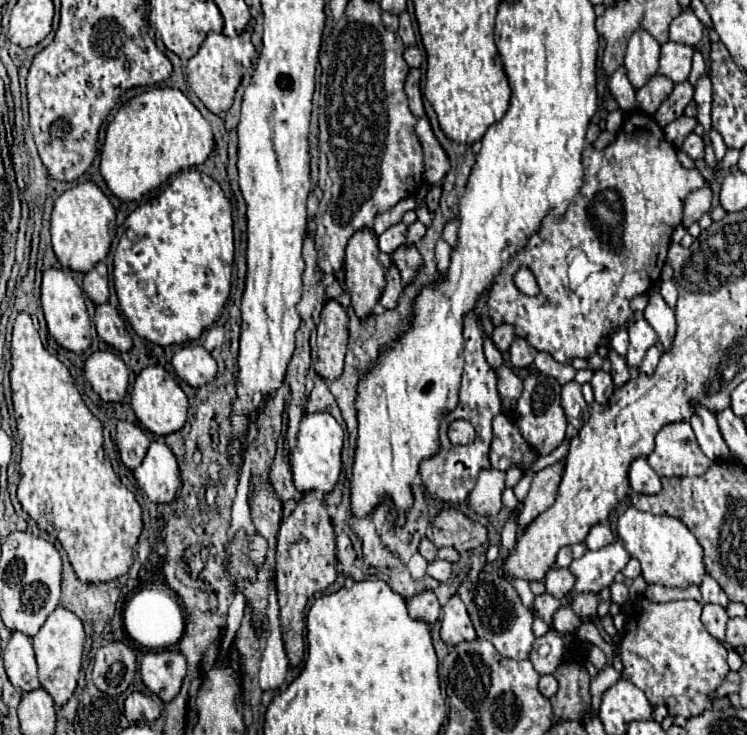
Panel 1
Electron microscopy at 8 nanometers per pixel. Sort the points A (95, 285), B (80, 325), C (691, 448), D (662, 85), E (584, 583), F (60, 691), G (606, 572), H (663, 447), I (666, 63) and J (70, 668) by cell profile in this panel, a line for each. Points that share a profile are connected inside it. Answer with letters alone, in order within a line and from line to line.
A
B
C H
D
E G
F J
I

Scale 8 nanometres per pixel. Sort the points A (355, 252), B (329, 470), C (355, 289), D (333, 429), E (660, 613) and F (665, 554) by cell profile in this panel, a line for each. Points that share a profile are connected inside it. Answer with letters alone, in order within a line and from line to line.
A C
B D
E
F

